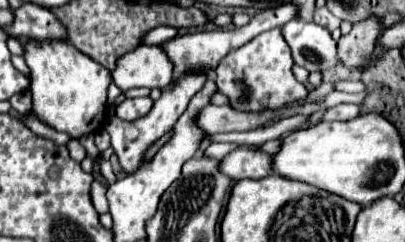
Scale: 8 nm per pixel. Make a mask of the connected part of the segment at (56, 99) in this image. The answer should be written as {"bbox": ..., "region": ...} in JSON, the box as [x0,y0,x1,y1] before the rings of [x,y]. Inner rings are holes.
{"bbox":[25,41,111,138],"region":[[[31,41],[25,45],[25,61],[31,69],[31,93],[33,93],[33,113],[55,131],[69,133],[73,138],[95,133],[101,129],[101,121],[107,119],[107,89],[111,85],[111,73],[103,65],[95,63],[91,57],[83,55],[69,41]]]}

